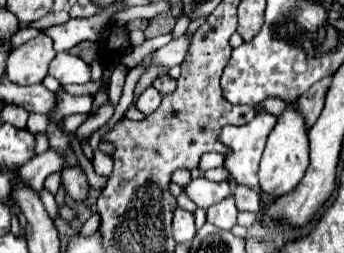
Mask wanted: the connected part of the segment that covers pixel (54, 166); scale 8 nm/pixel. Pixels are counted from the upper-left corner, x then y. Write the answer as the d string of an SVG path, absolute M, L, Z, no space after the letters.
M49 148L43 154L35 154L31 162L19 166L19 176L39 192L43 186L43 180L49 174L61 172L61 170L63 170L63 152L55 152L53 148Z

